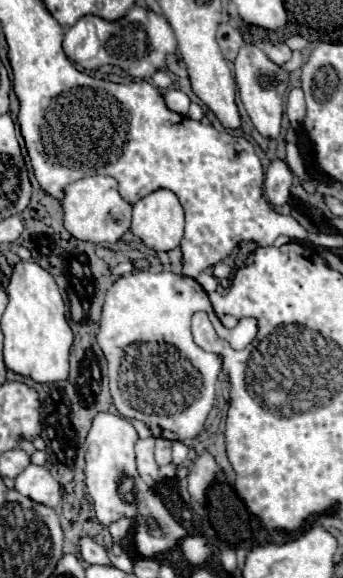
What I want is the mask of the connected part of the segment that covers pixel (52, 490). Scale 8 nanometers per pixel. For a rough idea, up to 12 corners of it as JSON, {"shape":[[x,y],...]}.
{"shape":[[30,464],[18,474],[16,490],[52,508],[60,484],[44,466]]}

